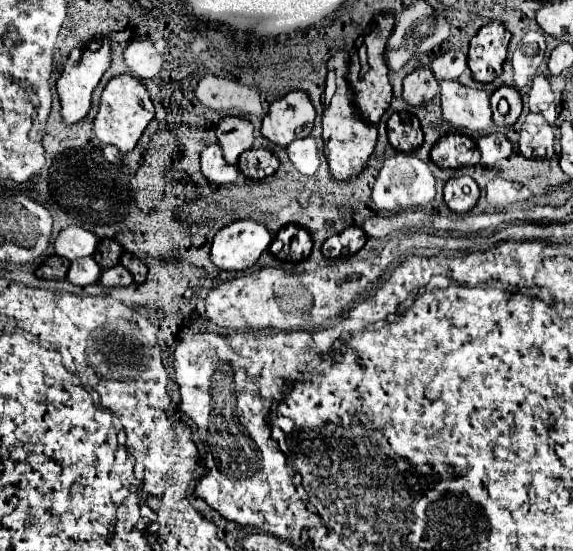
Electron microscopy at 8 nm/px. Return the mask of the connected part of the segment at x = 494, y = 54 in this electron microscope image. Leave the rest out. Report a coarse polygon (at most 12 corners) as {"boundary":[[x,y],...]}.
{"boundary":[[489,21],[471,39],[469,69],[491,83],[511,33]]}

